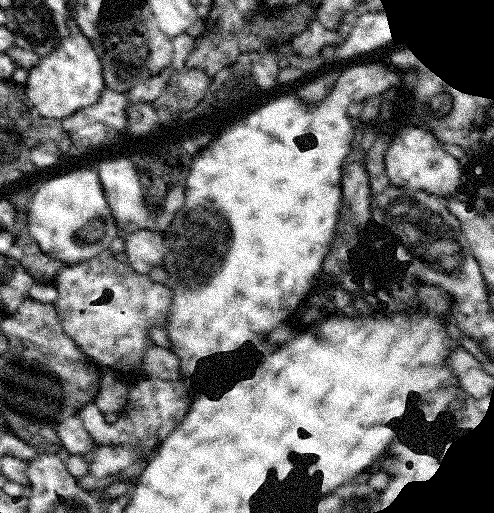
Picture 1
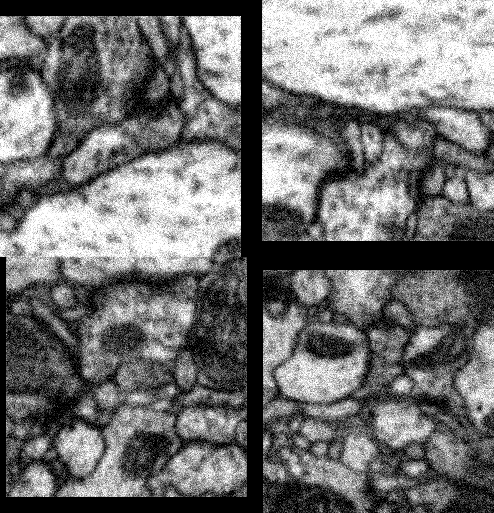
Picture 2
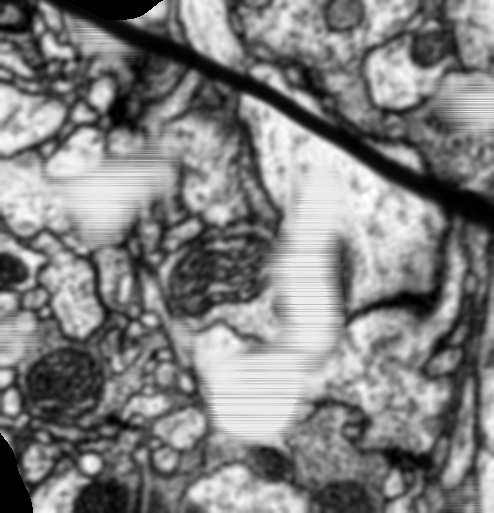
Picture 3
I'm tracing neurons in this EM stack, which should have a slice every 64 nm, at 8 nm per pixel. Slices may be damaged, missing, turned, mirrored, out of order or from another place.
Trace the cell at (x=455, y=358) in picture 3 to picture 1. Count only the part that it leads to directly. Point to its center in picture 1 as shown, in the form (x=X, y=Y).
(x=157, y=362)

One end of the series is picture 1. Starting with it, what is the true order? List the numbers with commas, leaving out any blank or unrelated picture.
1, 2, 3

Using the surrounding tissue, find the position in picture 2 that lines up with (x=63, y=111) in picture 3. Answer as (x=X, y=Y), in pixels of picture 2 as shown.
(x=37, y=456)

